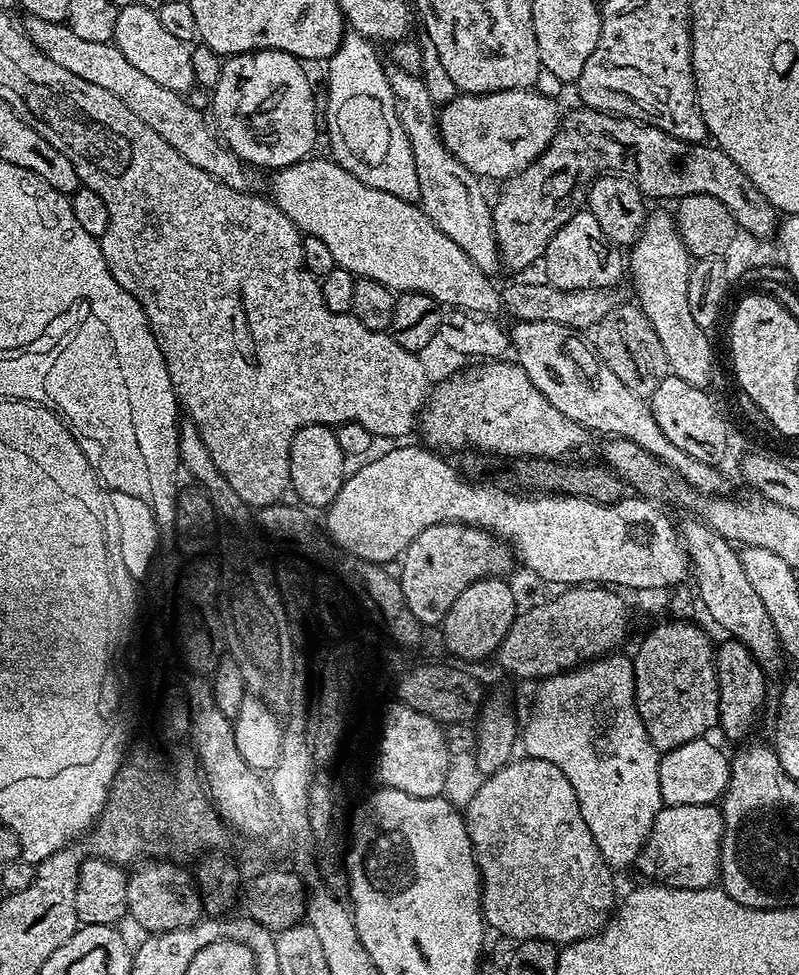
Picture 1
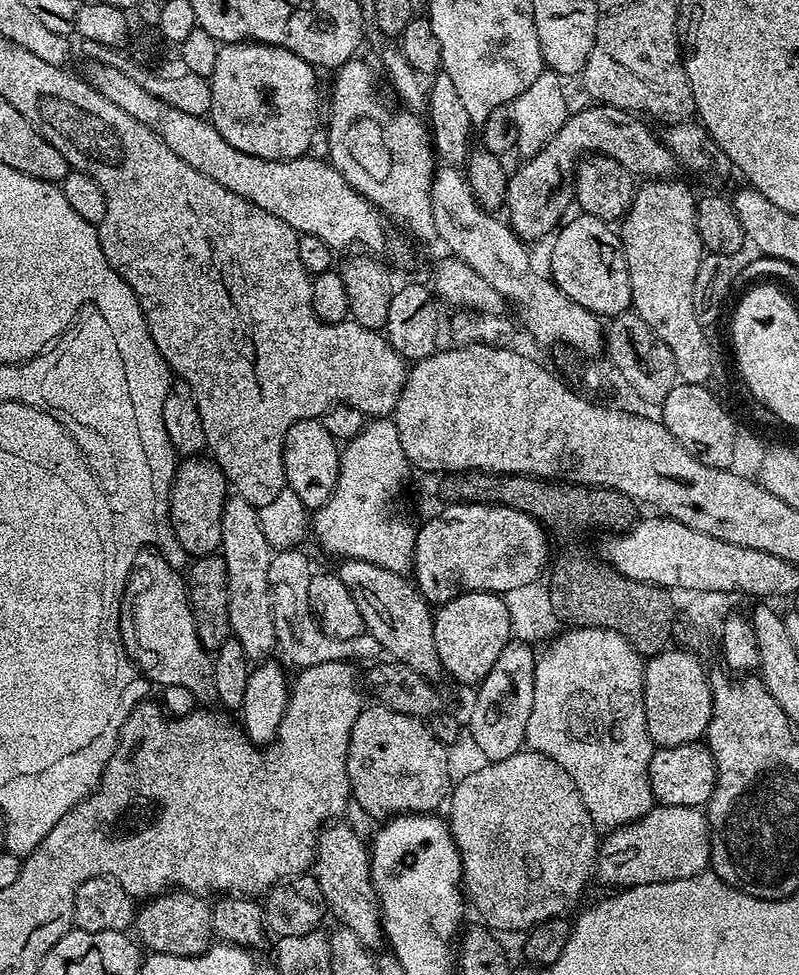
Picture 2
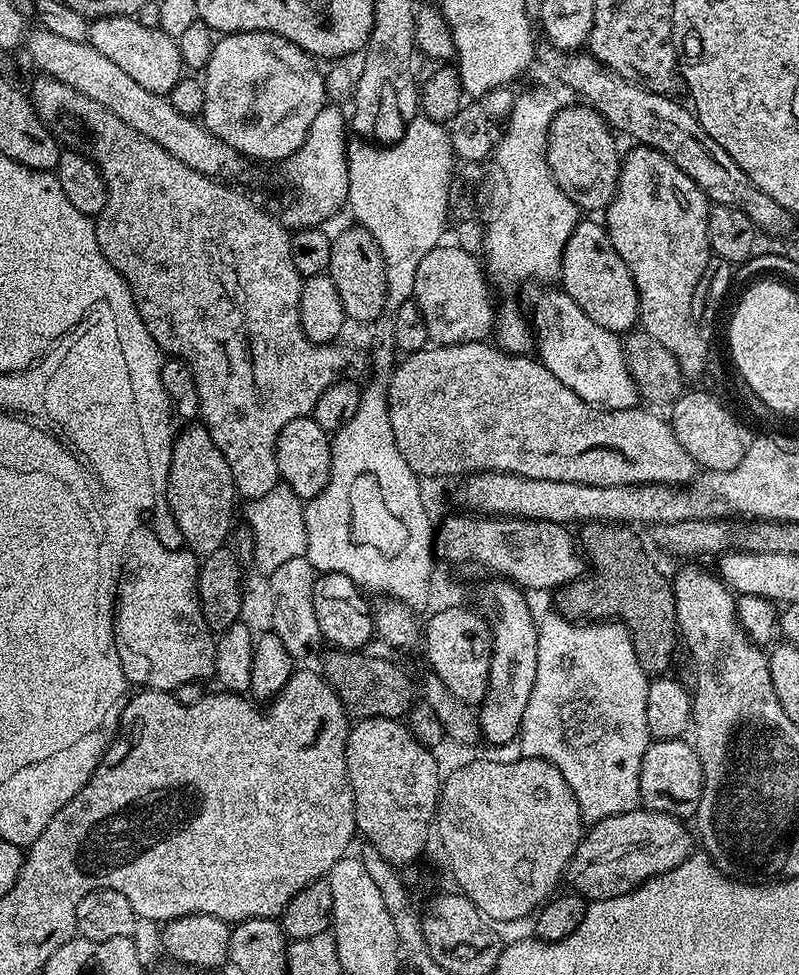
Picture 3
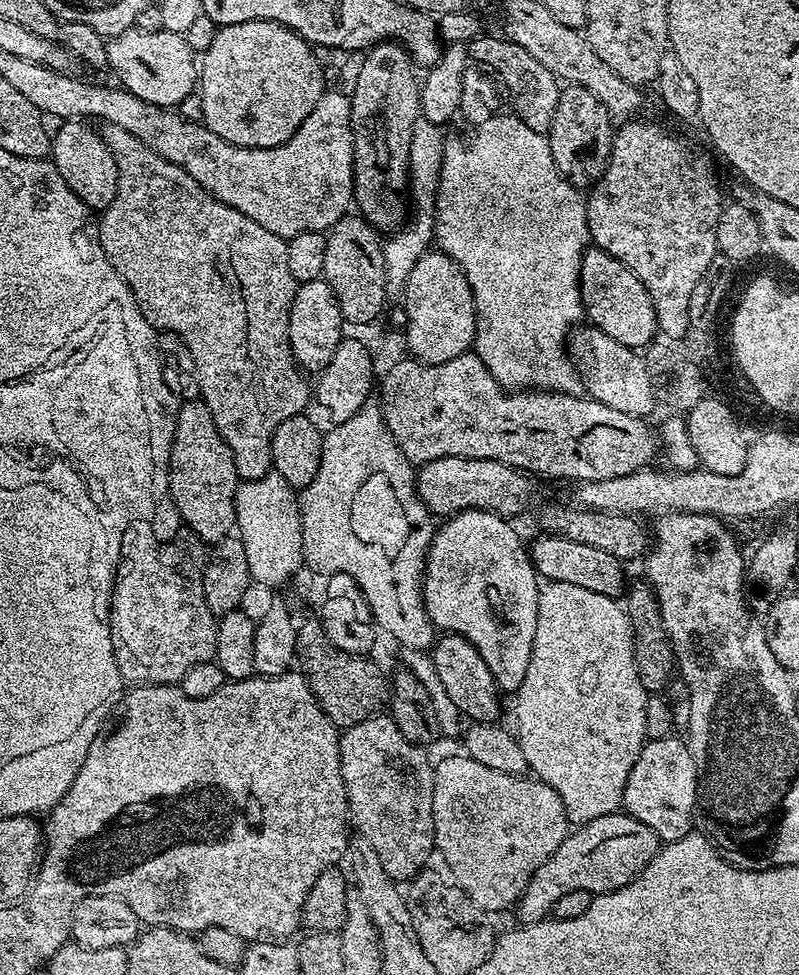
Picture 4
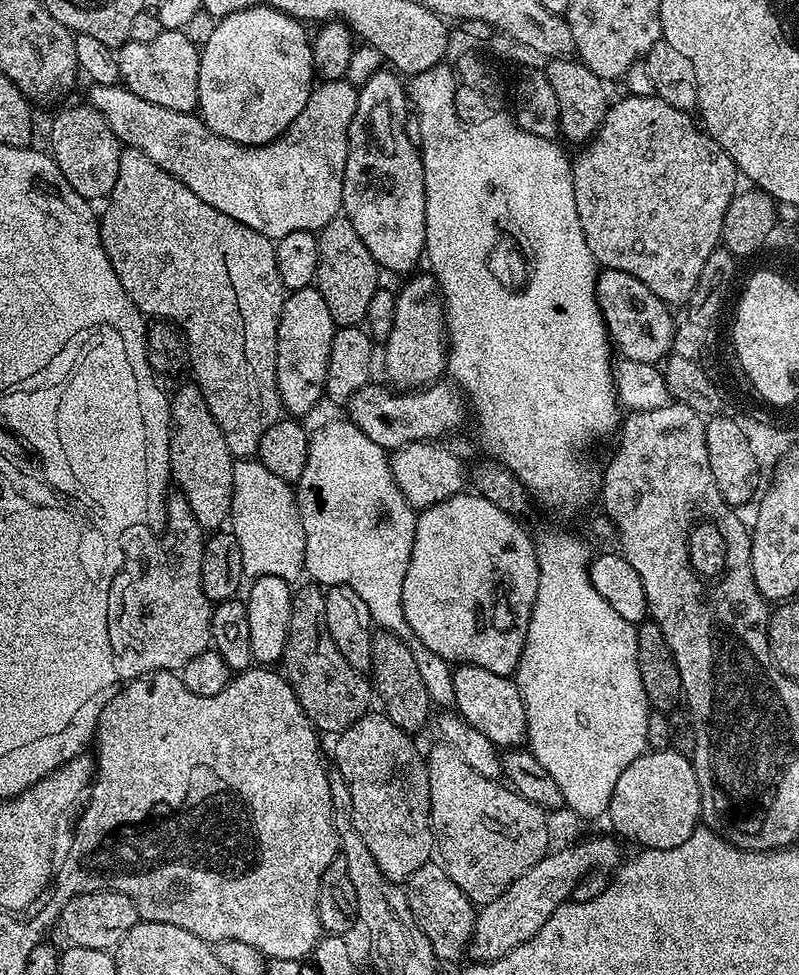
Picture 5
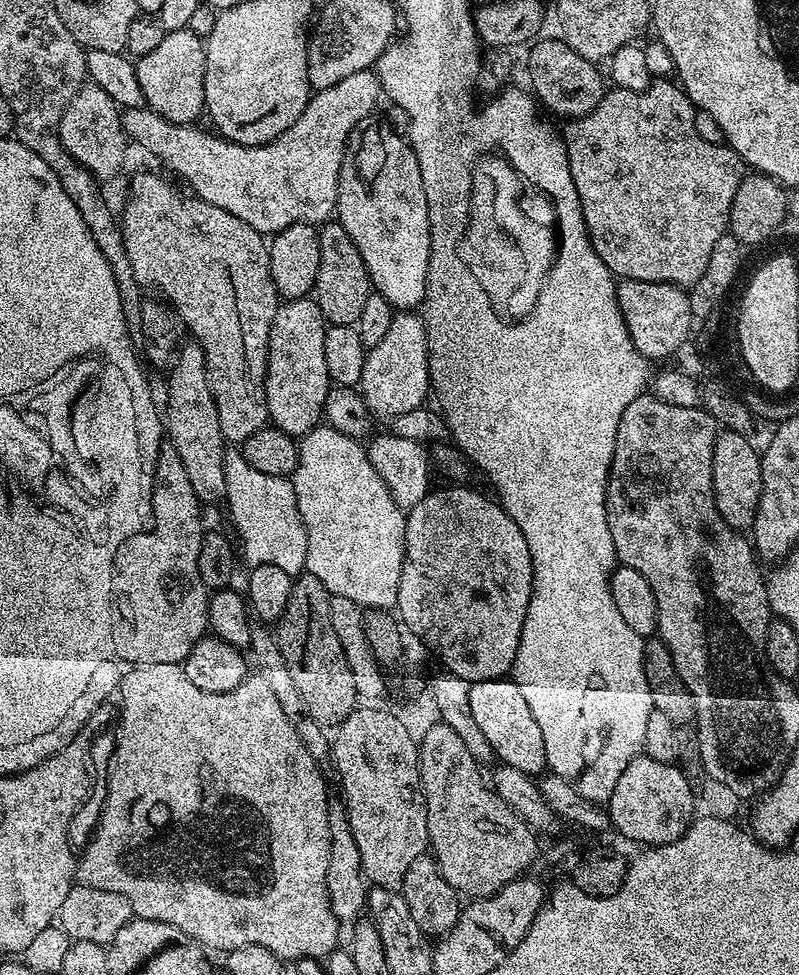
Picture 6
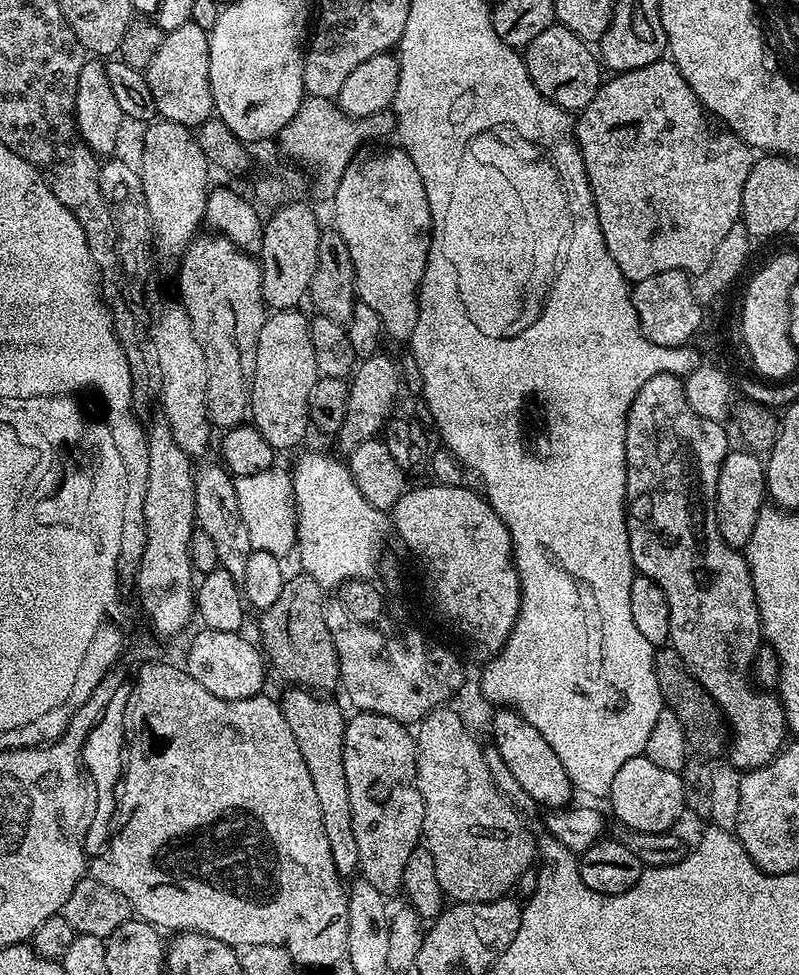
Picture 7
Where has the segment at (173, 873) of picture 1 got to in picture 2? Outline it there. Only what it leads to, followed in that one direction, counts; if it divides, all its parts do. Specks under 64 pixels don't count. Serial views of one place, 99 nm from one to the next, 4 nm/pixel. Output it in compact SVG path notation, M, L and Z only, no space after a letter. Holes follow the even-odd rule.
M183 890L161 892L160 895L151 897L139 905L134 921L134 932L139 943L145 949L148 947L149 953L197 956L211 948L214 943L212 904L195 892Z

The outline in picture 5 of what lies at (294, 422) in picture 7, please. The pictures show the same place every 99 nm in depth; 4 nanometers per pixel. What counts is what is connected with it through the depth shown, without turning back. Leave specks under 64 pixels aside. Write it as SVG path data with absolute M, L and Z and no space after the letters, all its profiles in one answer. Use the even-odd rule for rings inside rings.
M314 286L297 288L285 295L278 322L276 381L283 411L289 417L304 418L320 399L325 399L326 366L337 327L326 298Z

